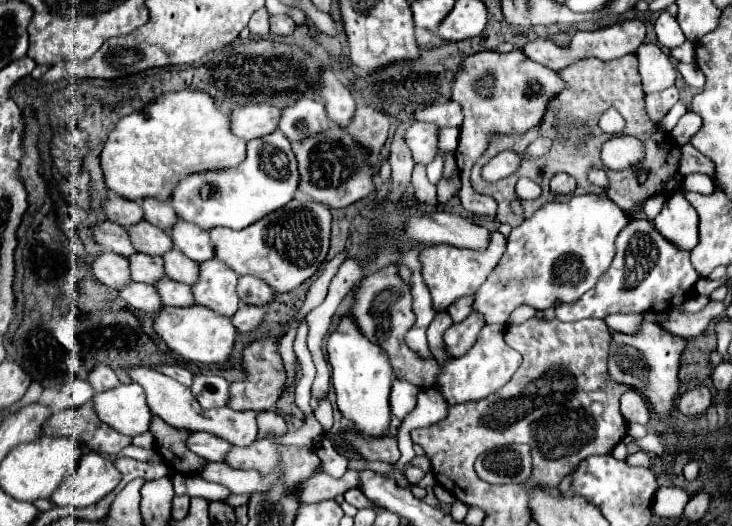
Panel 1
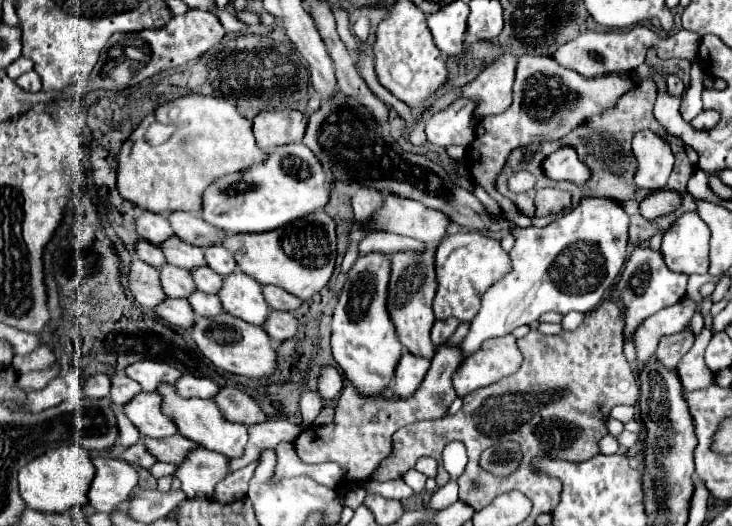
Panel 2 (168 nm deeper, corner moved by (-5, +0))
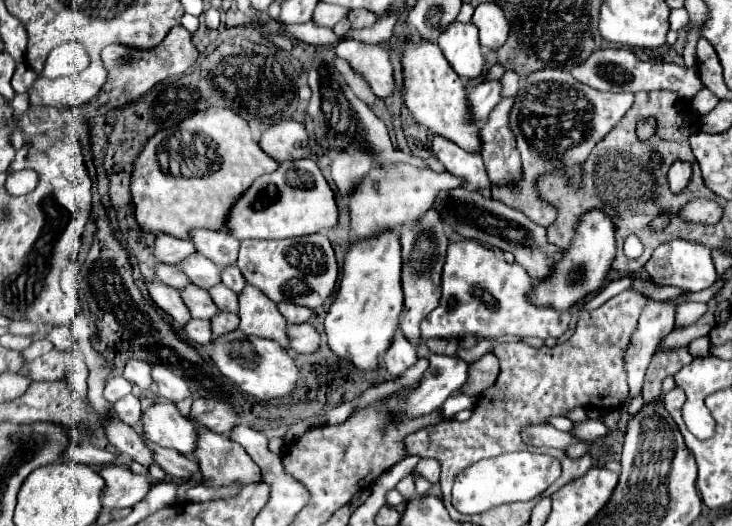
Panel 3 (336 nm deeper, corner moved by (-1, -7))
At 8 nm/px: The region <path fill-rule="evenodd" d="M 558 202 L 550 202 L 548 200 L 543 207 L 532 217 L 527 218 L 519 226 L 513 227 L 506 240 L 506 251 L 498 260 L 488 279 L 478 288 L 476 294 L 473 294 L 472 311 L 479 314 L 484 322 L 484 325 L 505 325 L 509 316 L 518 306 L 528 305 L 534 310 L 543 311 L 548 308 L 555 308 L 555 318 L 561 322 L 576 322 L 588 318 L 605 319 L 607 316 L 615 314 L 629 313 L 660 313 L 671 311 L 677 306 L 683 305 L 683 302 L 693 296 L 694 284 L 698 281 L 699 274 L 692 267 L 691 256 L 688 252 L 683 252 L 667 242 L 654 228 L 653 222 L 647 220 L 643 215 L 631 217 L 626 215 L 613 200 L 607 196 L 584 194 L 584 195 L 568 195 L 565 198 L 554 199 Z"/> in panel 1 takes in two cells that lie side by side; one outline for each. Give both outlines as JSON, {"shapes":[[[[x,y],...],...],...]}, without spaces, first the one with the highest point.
{"shapes":[[[[584,194],[548,200],[532,217],[513,227],[506,240],[506,251],[498,260],[488,279],[473,294],[472,311],[479,314],[484,325],[505,325],[518,306],[528,305],[543,311],[574,304],[585,292],[596,286],[597,281],[610,268],[617,247],[616,240],[631,216],[626,215],[607,196]]],[[[643,215],[631,217],[629,224],[625,225],[624,230],[618,235],[616,247],[617,251],[610,268],[600,277],[596,286],[585,292],[576,303],[555,308],[556,319],[561,322],[576,322],[588,318],[605,319],[615,314],[666,312],[683,305],[684,301],[693,296],[694,284],[698,281],[699,274],[692,267],[690,253],[683,252],[667,242],[654,228],[653,222]]]]}

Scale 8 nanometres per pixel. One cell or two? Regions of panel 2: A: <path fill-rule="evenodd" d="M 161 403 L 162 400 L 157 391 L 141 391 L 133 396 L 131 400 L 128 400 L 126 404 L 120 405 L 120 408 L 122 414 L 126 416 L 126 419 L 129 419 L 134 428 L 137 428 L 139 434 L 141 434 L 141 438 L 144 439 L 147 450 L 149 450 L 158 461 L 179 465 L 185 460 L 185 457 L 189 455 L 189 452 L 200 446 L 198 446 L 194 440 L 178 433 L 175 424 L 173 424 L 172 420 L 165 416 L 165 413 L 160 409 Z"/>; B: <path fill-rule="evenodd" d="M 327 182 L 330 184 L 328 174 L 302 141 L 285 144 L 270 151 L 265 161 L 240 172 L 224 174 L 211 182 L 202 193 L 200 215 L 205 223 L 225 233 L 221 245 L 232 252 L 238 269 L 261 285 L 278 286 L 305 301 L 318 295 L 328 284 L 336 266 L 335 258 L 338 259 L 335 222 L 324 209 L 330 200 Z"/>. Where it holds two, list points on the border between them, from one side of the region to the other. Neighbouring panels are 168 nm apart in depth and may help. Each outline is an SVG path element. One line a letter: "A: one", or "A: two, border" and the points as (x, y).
A: two, border (177, 433), (160, 438), (147, 436), (143, 438)
B: two, border (323, 209), (316, 209), (297, 216), (285, 224), (266, 231), (237, 232), (225, 236)

